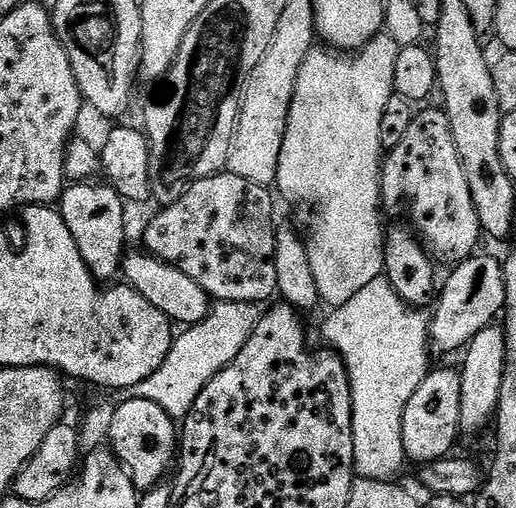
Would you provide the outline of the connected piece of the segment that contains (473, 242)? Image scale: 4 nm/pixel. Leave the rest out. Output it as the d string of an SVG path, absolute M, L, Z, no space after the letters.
M442 108L420 109L415 115L413 124L409 124L409 129L401 139L401 144L397 144L397 148L386 151L379 175L379 188L382 209L388 215L389 213L399 214L404 210L408 220L412 222L410 225L414 233L426 246L428 254L436 263L458 264L478 251L475 249L479 246L481 227L477 208L473 204L473 196L469 192L469 180L465 180L463 161L457 152L457 144L453 140L453 128L449 128L449 116Z

